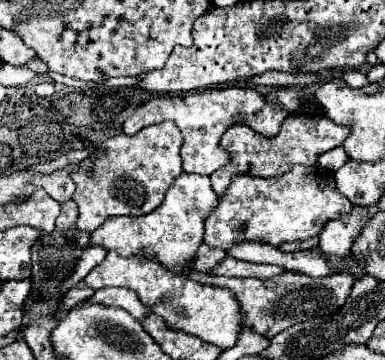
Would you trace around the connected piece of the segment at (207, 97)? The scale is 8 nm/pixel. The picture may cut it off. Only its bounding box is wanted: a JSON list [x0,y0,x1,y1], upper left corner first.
[124,88,290,176]

